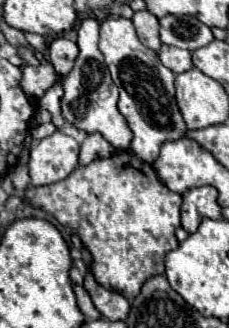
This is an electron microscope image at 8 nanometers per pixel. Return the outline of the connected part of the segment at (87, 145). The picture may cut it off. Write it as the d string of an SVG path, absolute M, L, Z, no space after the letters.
M88 133L82 143L82 149L80 149L80 163L86 165L96 157L108 157L114 151L116 149L100 133Z

